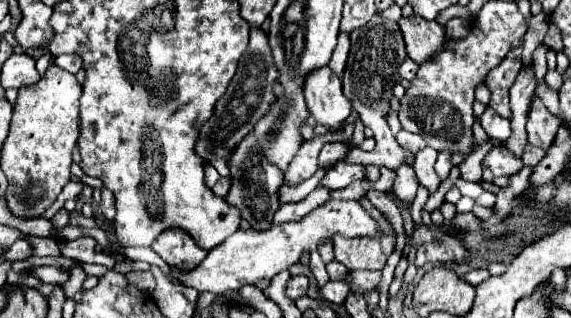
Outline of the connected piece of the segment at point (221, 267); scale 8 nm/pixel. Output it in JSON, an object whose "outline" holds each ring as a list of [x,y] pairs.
{"outline":[[[331,200],[323,204],[321,208],[307,214],[301,222],[285,222],[279,226],[273,226],[267,232],[257,230],[237,230],[233,236],[229,236],[221,246],[213,248],[207,258],[193,270],[177,270],[171,268],[171,276],[177,278],[183,286],[195,288],[197,292],[213,292],[223,294],[227,290],[239,290],[245,284],[255,284],[261,278],[273,278],[281,270],[289,270],[291,264],[299,262],[299,256],[303,250],[311,252],[319,246],[323,238],[333,238],[335,234],[341,234],[345,238],[355,236],[375,236],[379,232],[377,222],[363,210],[363,206],[357,200],[345,202],[345,200]]]}

